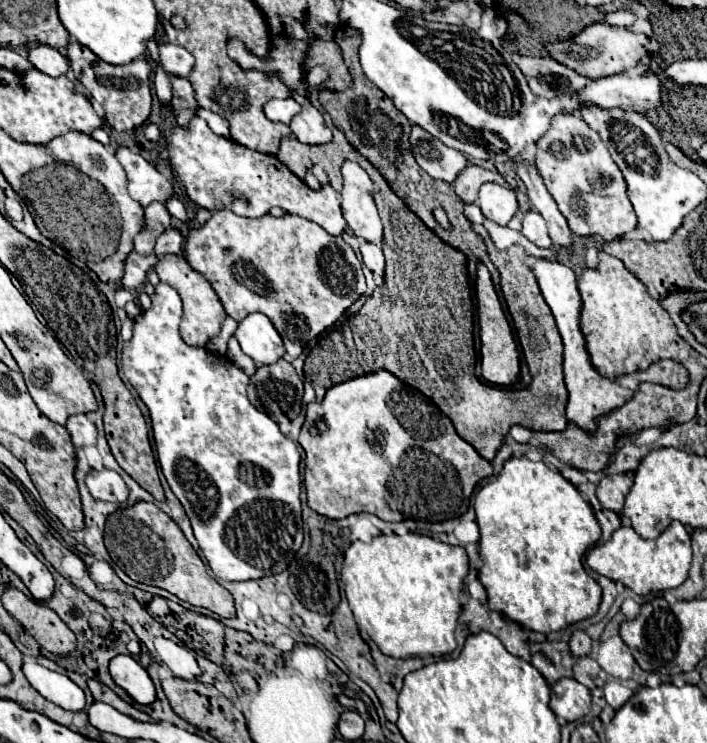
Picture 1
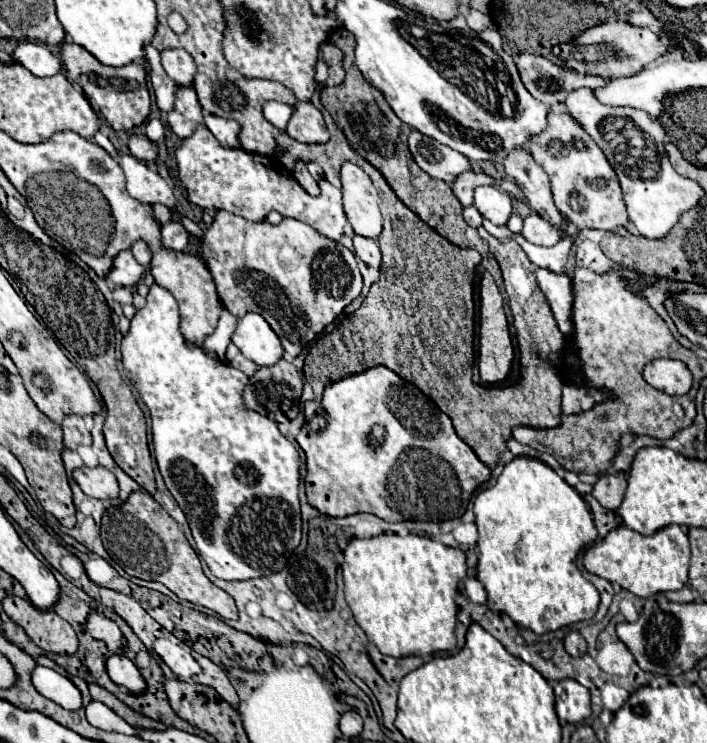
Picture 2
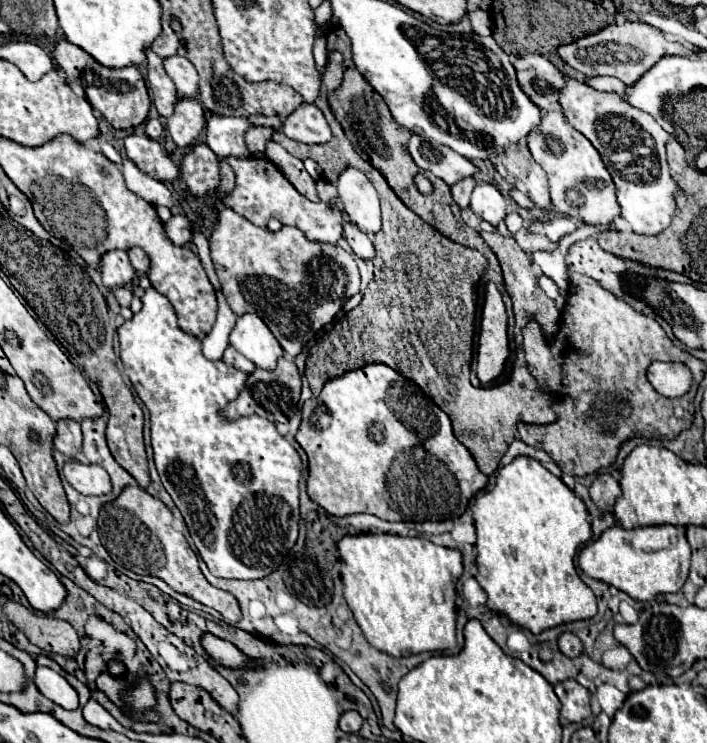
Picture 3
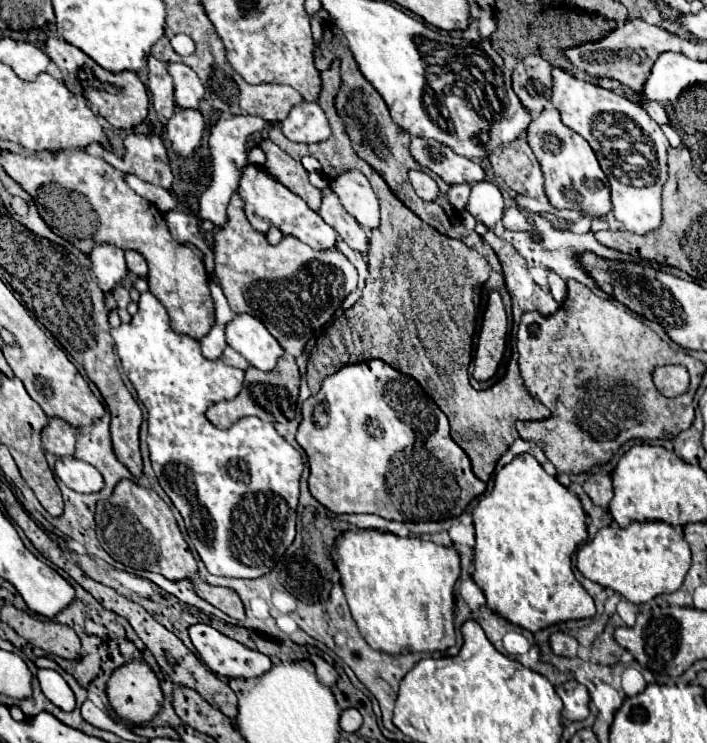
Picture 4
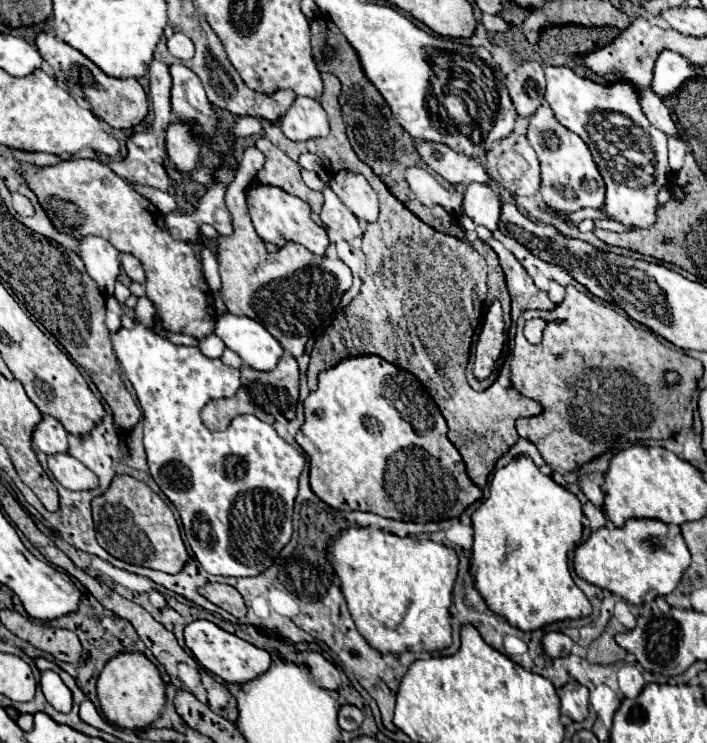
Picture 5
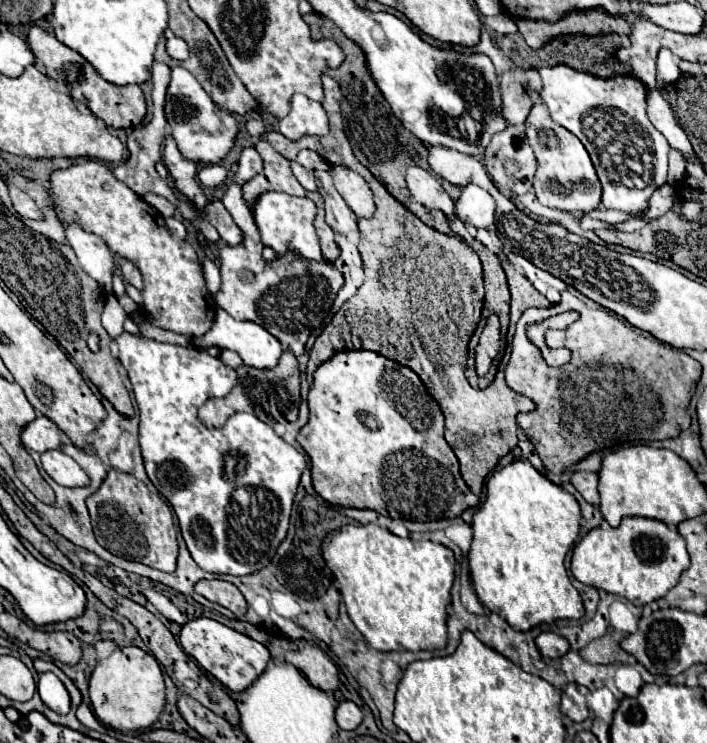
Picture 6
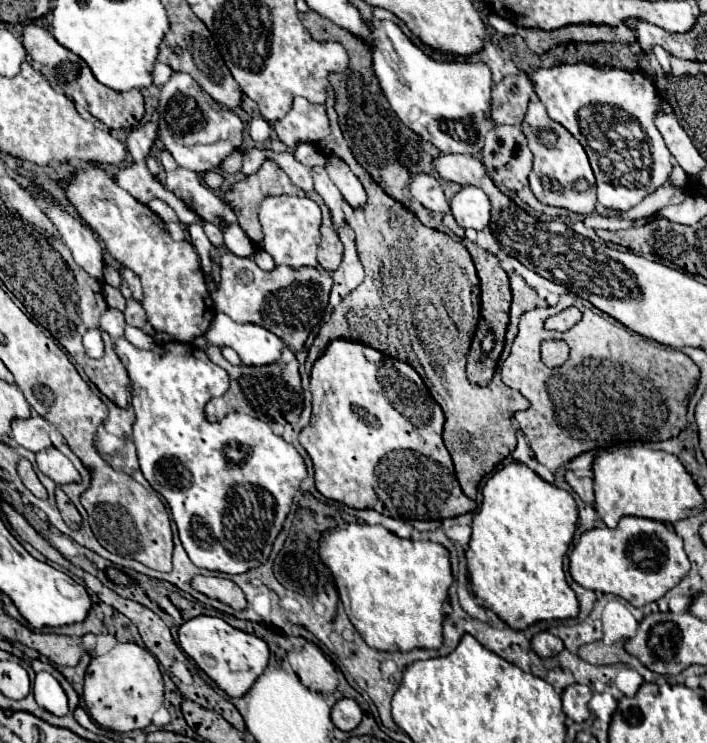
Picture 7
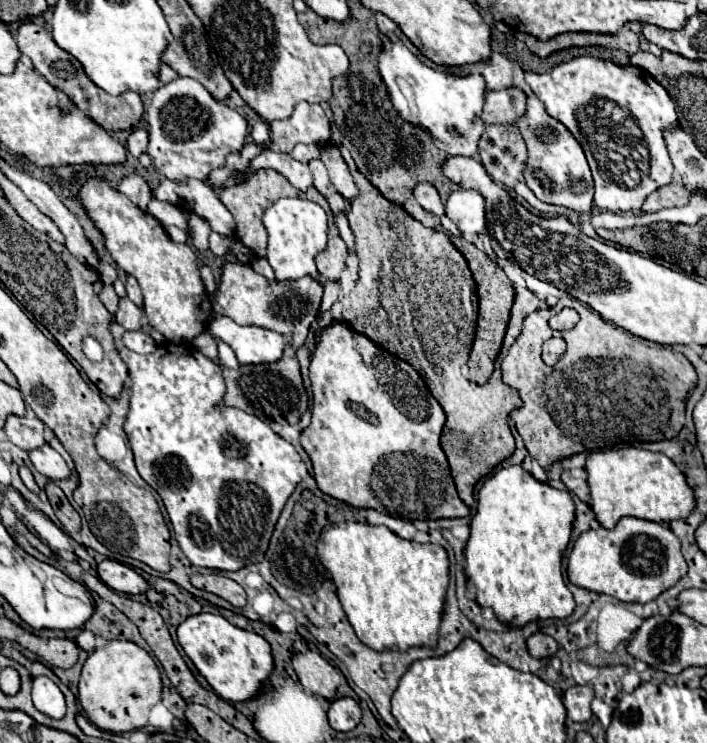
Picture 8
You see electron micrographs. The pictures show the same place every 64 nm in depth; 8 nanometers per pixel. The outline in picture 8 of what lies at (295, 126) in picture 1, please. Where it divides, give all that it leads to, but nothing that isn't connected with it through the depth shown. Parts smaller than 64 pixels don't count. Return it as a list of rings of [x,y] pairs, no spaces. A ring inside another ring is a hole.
[[[300,102],[296,104],[292,116],[288,116],[288,120],[276,120],[270,122],[270,150],[274,152],[292,152],[292,148],[302,142],[302,144],[326,144],[330,138],[330,120],[324,112],[324,108],[320,104],[308,104],[308,102]]]

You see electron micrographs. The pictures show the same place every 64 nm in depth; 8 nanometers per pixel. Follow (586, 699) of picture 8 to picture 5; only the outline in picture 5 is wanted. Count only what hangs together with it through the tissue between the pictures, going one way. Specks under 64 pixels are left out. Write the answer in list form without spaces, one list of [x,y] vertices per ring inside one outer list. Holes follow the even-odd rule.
[[[570,680],[562,688],[558,688],[558,696],[562,700],[562,716],[572,718],[574,722],[582,722],[588,716],[588,688]]]

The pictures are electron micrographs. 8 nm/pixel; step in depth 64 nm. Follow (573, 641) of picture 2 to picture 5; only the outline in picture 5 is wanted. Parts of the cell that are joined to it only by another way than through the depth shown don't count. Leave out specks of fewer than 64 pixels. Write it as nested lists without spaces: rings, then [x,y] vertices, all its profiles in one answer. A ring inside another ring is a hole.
[[[548,632],[542,640],[544,644],[544,650],[550,658],[558,658],[558,656],[568,656],[574,642],[572,638],[568,638],[566,634],[560,634],[560,632]]]

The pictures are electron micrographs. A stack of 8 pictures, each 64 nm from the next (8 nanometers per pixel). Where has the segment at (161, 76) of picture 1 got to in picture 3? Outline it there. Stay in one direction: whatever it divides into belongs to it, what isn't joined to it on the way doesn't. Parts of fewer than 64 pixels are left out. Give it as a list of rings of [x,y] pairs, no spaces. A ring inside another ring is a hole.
[[[148,48],[146,56],[148,56],[148,82],[150,82],[150,88],[154,94],[154,106],[156,106],[158,114],[166,118],[174,112],[174,104],[178,100],[176,86],[172,84],[170,76],[164,72],[162,58],[156,56],[156,52],[152,52],[152,48]]]

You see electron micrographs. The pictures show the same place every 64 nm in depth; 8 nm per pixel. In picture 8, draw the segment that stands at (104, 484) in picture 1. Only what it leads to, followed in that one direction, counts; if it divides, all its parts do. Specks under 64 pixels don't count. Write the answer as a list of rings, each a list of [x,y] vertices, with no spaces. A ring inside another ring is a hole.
[[[44,444],[38,450],[32,450],[30,452],[30,460],[32,460],[34,468],[40,474],[44,474],[46,478],[50,478],[54,482],[56,480],[66,480],[72,474],[72,470],[64,462],[64,458],[52,446],[48,446],[48,444]]]

